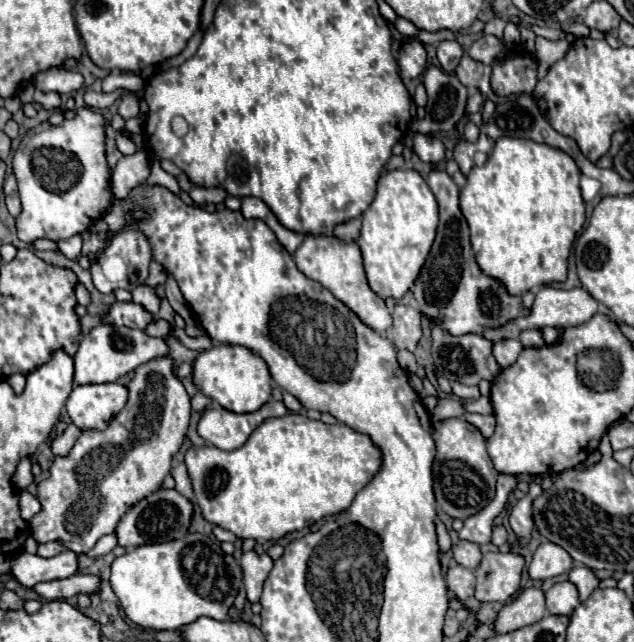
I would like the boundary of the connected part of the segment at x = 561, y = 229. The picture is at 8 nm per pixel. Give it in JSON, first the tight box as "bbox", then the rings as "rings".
{"bbox":[460,136,586,296],"rings":[[[502,136],[496,140],[488,160],[470,170],[468,182],[460,190],[460,208],[468,220],[472,250],[482,272],[504,282],[510,294],[520,296],[536,286],[566,280],[570,248],[586,220],[586,206],[580,194],[580,170],[566,152],[548,144],[536,144],[534,140]]]}

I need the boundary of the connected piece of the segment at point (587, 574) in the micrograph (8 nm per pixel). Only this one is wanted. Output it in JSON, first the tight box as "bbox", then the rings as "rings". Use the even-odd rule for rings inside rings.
{"bbox":[568,566,600,602],"rings":[[[572,566],[572,570],[568,572],[568,580],[578,588],[580,600],[584,602],[600,584],[600,578],[596,578],[596,574],[590,568],[584,566]]]}

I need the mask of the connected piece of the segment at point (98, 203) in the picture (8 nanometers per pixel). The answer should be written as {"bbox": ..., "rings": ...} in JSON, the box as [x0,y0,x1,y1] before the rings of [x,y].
{"bbox":[14,108,112,242],"rings":[[[82,108],[76,112],[76,118],[64,120],[60,126],[52,126],[48,122],[32,128],[20,142],[14,152],[14,174],[18,180],[18,190],[22,198],[22,214],[16,218],[18,236],[24,242],[34,242],[36,238],[48,240],[66,240],[74,234],[82,234],[88,230],[100,216],[110,208],[112,190],[110,190],[110,168],[104,156],[104,136],[106,126],[104,118],[90,108]]]}

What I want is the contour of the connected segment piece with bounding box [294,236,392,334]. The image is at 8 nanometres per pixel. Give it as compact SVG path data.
M306 236L302 244L294 252L294 262L304 272L310 280L320 282L324 288L328 288L340 302L344 302L368 328L372 328L378 334L384 334L386 330L392 328L392 316L386 308L386 302L376 296L376 292L370 290L362 266L362 254L358 244L342 244L338 238L328 238L328 236Z

